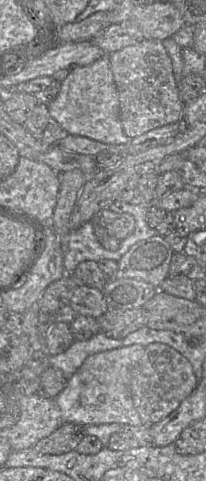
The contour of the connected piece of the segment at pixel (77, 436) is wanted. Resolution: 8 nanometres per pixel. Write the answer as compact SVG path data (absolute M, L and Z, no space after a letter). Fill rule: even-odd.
M63 422L53 433L41 439L33 449L40 454L61 455L75 450L85 436L84 425Z

